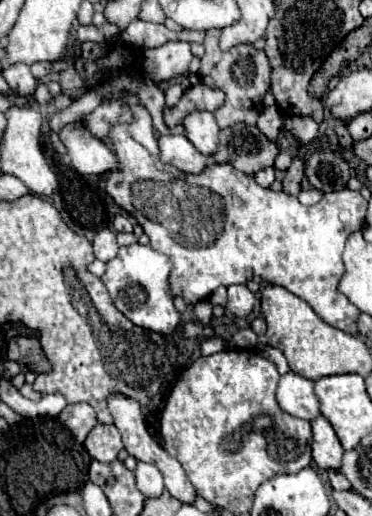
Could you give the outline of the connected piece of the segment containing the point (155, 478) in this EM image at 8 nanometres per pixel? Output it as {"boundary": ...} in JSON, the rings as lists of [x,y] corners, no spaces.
{"boundary":[[[142,461],[136,467],[136,485],[150,499],[160,497],[164,491],[162,473],[158,471],[158,467],[150,465],[150,463],[142,463]]]}

